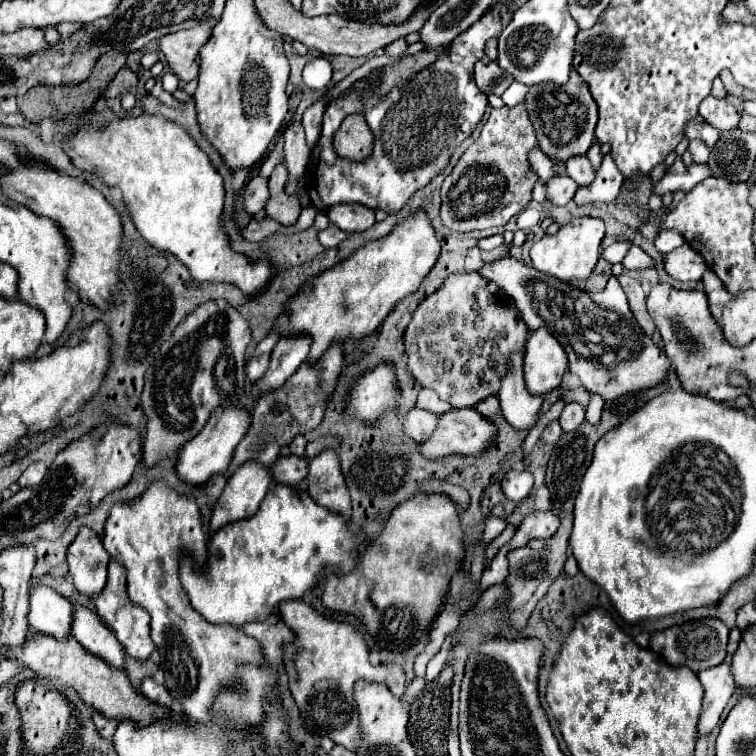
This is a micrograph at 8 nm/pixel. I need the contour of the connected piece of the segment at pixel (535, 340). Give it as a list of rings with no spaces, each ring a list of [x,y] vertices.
[[[546,328],[534,330],[524,350],[524,378],[530,394],[542,396],[556,390],[566,368],[566,352],[560,342]]]

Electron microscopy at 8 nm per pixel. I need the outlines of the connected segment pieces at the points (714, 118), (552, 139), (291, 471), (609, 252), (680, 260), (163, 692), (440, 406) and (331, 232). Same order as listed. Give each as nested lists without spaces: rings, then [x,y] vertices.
[[[708,96],[706,100],[702,100],[698,112],[710,126],[714,126],[716,130],[720,130],[724,134],[724,132],[738,128],[738,124],[740,124],[742,110],[740,110],[740,106],[736,108],[736,104],[738,102],[734,102],[730,98]]]
[[[572,68],[570,80],[562,86],[554,82],[542,82],[538,86],[530,86],[526,100],[524,100],[530,122],[534,126],[538,146],[544,154],[548,154],[552,160],[566,162],[572,156],[582,156],[588,152],[590,144],[594,142],[594,128],[598,122],[598,106],[582,78]]]
[[[280,456],[274,466],[270,468],[270,474],[272,474],[272,480],[276,484],[288,484],[288,486],[296,486],[300,480],[306,478],[308,474],[308,462],[306,458],[300,458],[300,456]]]
[[[614,242],[612,246],[608,246],[608,248],[602,252],[602,258],[606,258],[606,262],[612,262],[612,264],[622,262],[622,258],[626,256],[626,252],[628,252],[630,246],[632,246],[630,242]]]
[[[688,244],[664,254],[664,270],[680,282],[698,282],[706,272],[704,258]]]
[[[146,678],[146,680],[142,682],[142,686],[140,686],[140,692],[142,692],[146,698],[150,698],[152,702],[160,704],[160,706],[170,706],[170,704],[172,704],[172,696],[170,696],[170,692],[166,690],[166,686],[164,686],[164,684],[158,684],[154,678]]]
[[[422,388],[420,390],[416,406],[422,408],[422,410],[428,410],[428,412],[434,412],[434,414],[444,414],[444,412],[448,412],[452,408],[450,404],[442,402],[438,398],[438,394],[434,394],[434,390],[430,390],[430,388]]]
[[[330,224],[328,228],[324,228],[324,230],[320,230],[318,232],[318,240],[322,242],[322,246],[324,248],[334,248],[334,246],[338,246],[342,240],[346,240],[346,232],[344,230],[338,230],[338,226],[334,226],[334,224]]]

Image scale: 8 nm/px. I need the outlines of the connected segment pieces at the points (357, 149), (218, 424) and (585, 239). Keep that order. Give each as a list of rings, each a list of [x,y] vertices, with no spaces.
[[[350,114],[333,138],[334,148],[341,157],[361,161],[372,152],[372,132],[362,114]]]
[[[228,406],[214,410],[214,416],[210,416],[210,422],[204,426],[198,438],[186,442],[186,446],[182,446],[182,450],[178,452],[176,460],[178,478],[190,486],[202,486],[210,476],[224,474],[232,462],[234,448],[238,446],[242,436],[246,436],[248,426],[250,426],[250,414],[242,406]]]
[[[590,216],[574,218],[572,222],[564,224],[554,236],[544,236],[542,240],[538,240],[530,250],[530,258],[536,270],[552,274],[558,280],[564,282],[586,280],[600,258],[602,238],[604,238],[604,222],[600,218],[590,218]]]

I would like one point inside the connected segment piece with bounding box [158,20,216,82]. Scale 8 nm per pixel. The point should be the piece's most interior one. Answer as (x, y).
(179, 49)

